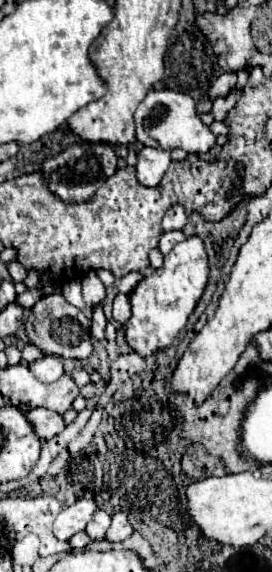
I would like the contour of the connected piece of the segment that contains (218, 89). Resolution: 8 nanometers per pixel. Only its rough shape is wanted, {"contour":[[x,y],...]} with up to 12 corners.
{"contour":[[223,73],[211,87],[211,99],[229,93],[237,73]]}

